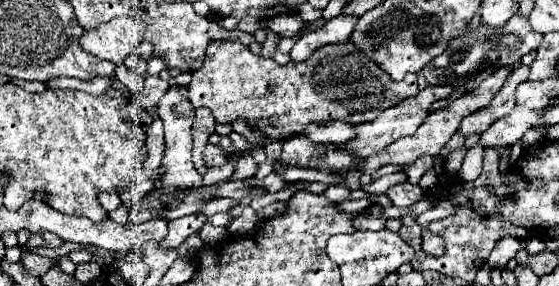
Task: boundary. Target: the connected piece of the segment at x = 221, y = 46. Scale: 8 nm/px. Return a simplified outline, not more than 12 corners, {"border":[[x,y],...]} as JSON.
{"border":[[210,42],[188,98],[274,140],[416,94],[350,42],[284,66]]}

